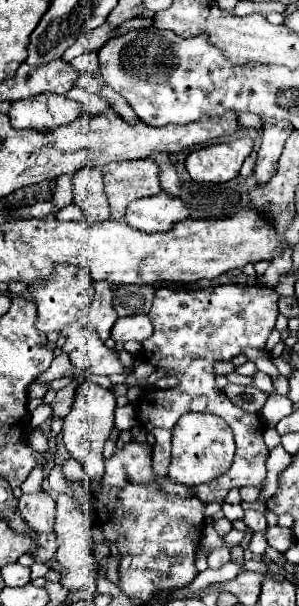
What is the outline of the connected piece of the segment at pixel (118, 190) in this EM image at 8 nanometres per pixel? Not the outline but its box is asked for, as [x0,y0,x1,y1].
[104,159,160,219]

